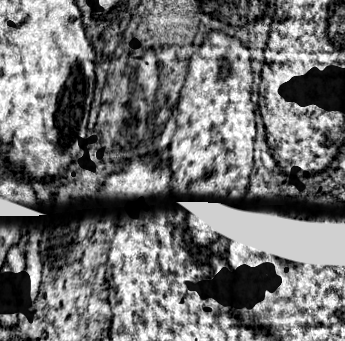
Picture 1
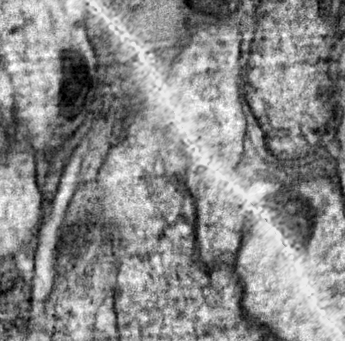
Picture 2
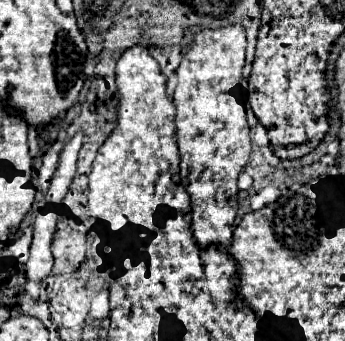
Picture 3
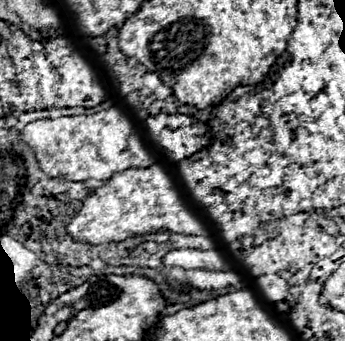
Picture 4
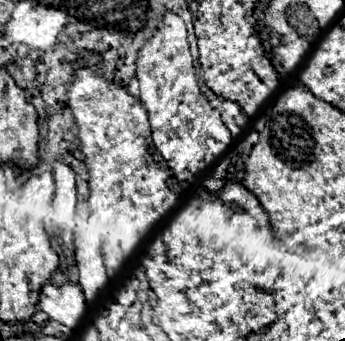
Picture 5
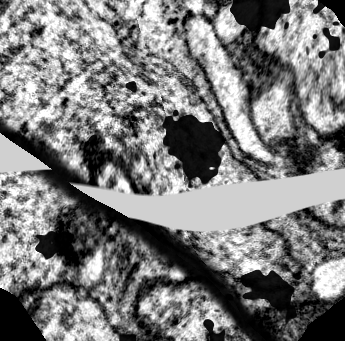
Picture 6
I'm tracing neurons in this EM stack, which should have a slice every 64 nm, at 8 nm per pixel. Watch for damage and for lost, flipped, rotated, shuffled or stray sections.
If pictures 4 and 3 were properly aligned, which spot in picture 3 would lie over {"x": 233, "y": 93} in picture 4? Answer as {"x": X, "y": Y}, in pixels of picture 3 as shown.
{"x": 239, "y": 265}

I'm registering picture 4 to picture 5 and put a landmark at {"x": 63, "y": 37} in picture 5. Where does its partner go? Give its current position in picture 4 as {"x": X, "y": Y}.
{"x": 26, "y": 244}

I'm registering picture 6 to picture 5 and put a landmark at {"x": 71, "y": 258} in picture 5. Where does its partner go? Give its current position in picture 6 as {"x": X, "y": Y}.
{"x": 237, "y": 62}

